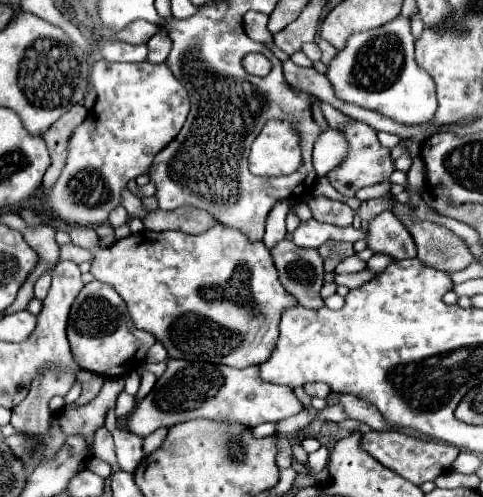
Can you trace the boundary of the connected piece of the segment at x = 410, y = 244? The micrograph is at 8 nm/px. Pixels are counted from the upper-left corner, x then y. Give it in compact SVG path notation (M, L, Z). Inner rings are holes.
M389 210L381 212L367 224L367 234L369 234L367 246L373 252L385 252L395 260L417 256L417 246L409 230Z

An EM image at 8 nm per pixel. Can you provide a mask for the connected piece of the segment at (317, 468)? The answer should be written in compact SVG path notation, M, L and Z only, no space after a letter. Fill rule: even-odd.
M321 446L317 452L309 454L309 460L313 460L313 464L315 464L315 466L311 466L311 464L309 464L309 468L311 468L313 472L321 472L321 470L327 466L327 460L329 460L329 450L327 450L325 446Z

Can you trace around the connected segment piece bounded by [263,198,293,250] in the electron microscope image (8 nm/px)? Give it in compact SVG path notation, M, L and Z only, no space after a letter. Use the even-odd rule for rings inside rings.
M281 198L275 202L275 206L271 208L269 212L269 218L267 218L267 230L265 230L265 238L263 238L263 244L271 250L277 242L281 242L285 238L285 218L287 218L287 212L289 208L293 206L293 198Z

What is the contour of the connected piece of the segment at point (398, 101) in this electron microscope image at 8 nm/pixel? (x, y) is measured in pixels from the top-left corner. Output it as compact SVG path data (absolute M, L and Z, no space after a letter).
M397 16L385 26L367 32L355 32L351 36L357 40L357 46L379 48L353 48L347 40L347 46L337 52L337 56L327 64L325 72L335 90L335 96L341 102L375 110L401 124L429 122L437 108L435 82L415 60L415 40L411 36L409 18Z

